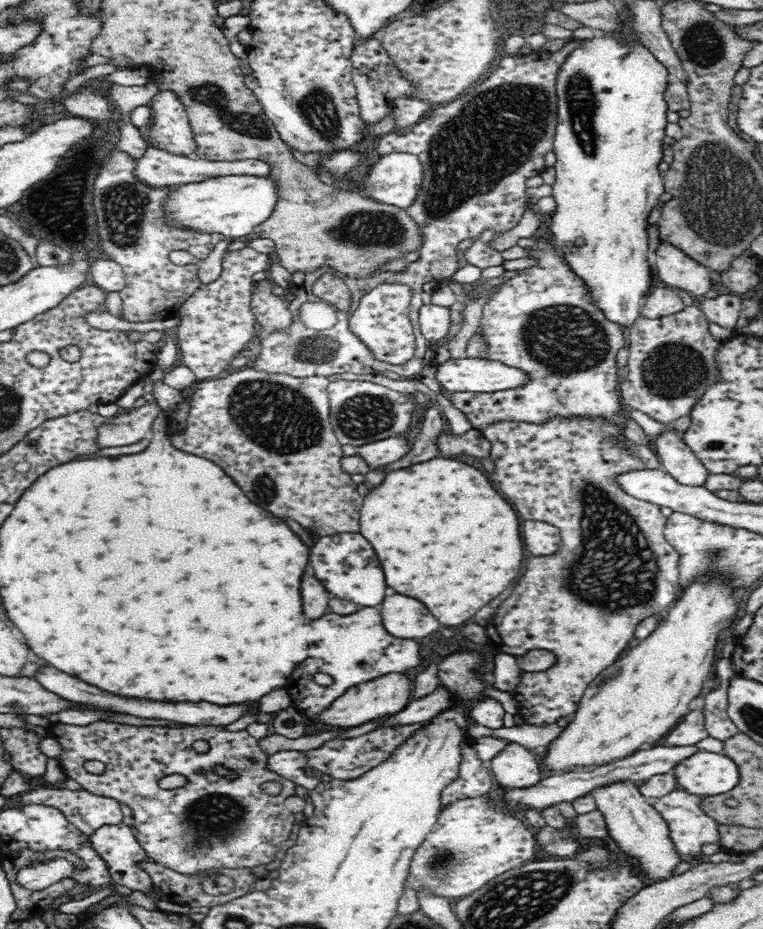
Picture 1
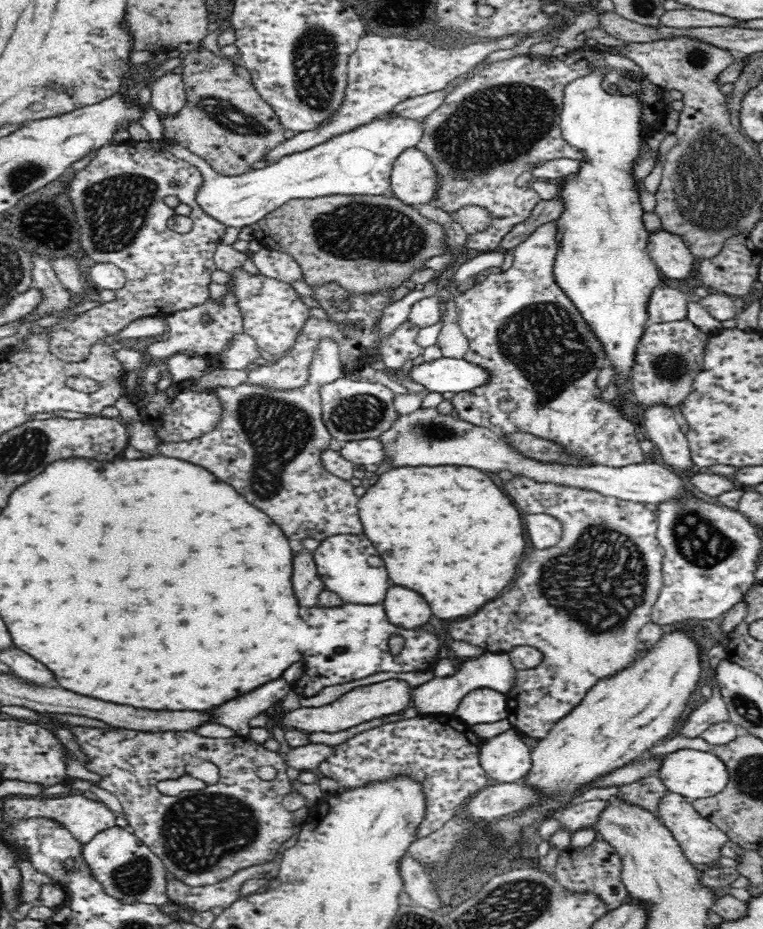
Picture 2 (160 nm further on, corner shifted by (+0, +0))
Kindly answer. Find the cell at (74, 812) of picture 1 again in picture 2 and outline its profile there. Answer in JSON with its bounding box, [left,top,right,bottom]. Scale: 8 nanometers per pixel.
[1,795,116,845]

